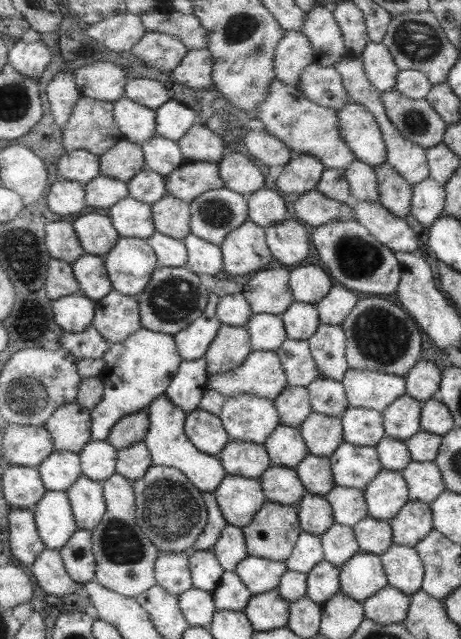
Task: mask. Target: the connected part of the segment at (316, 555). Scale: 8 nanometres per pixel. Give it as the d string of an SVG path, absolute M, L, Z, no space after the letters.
M303 531L286 564L289 570L308 574L318 563L325 559L324 542L321 536Z

